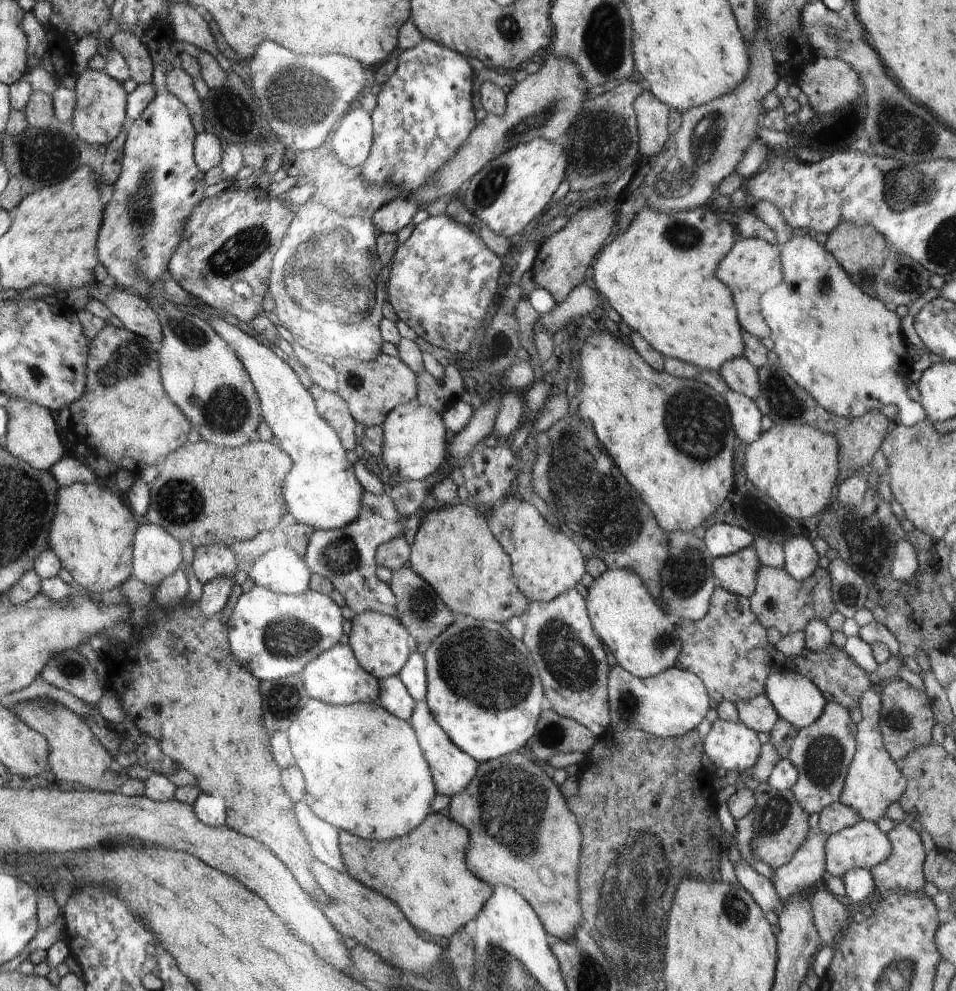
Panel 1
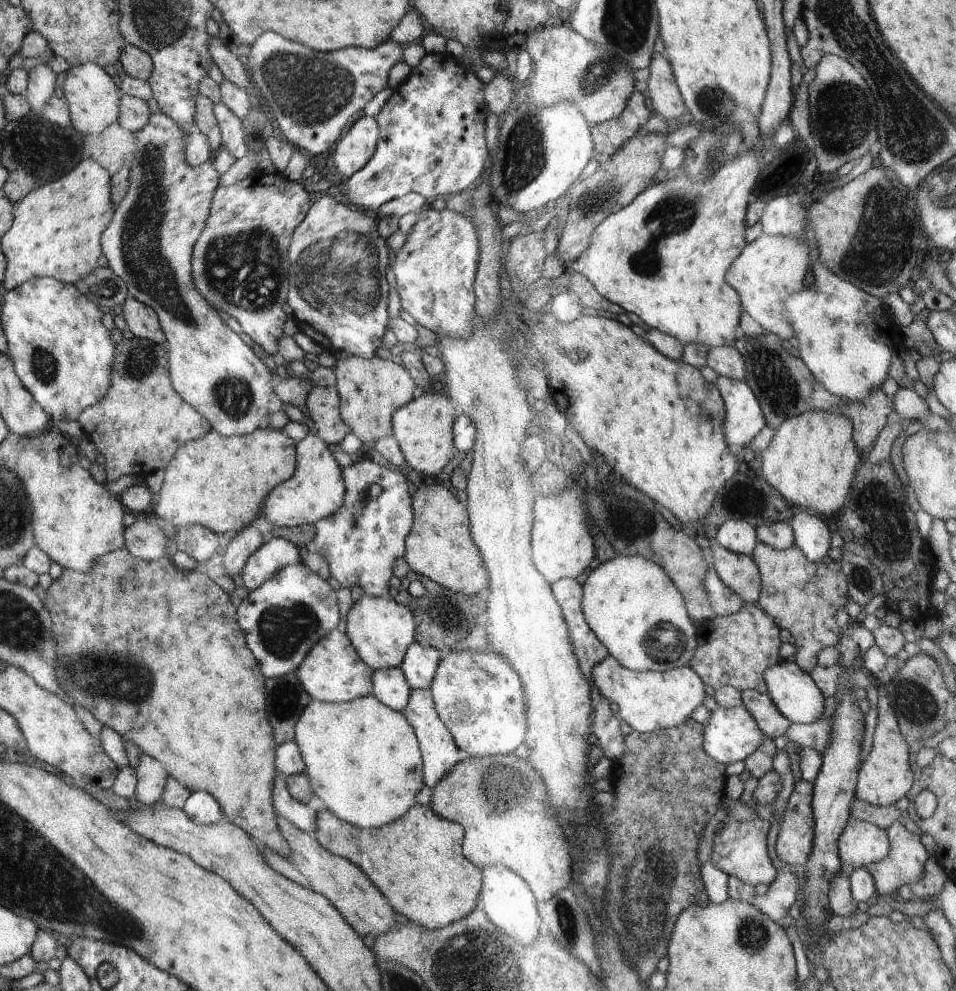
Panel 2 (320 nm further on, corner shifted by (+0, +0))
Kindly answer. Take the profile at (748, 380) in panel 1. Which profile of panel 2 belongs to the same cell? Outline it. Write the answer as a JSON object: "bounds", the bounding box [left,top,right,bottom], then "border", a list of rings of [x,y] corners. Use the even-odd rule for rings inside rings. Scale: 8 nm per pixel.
{"bounds":[707,345,744,380],"border":[[[734,345],[710,348],[707,354],[707,366],[719,376],[744,380],[744,358]]]}

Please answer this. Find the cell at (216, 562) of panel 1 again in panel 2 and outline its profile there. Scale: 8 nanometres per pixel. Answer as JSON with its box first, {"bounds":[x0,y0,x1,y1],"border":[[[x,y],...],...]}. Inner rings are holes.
{"bounds":[177,525,219,564],"border":[[[198,525],[177,528],[178,551],[188,554],[197,563],[203,564],[218,554],[219,538],[208,528]]]}

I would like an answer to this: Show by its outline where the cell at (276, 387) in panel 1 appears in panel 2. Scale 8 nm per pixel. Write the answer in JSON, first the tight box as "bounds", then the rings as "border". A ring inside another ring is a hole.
{"bounds":[261,432,347,528],"border":[[[308,432],[300,442],[295,443],[296,457],[299,460],[299,468],[295,469],[296,476],[280,484],[280,488],[275,488],[268,495],[261,518],[273,526],[287,526],[288,528],[304,524],[315,525],[320,520],[335,515],[343,508],[347,494],[346,480],[342,478],[342,470],[332,458],[326,443],[311,432]]]}

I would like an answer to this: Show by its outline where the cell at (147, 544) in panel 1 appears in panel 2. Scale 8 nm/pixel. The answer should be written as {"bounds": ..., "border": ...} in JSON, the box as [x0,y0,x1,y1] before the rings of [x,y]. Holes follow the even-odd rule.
{"bounds":[125,517,166,562],"border":[[[138,517],[127,529],[125,548],[139,560],[152,562],[164,557],[166,538],[152,517]]]}

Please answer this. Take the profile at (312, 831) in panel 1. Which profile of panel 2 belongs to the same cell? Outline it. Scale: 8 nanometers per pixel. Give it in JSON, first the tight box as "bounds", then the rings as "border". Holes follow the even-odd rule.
{"bounds":[272,772,318,836],"border":[[[279,772],[274,778],[272,800],[274,800],[274,809],[278,817],[286,818],[302,832],[314,836],[318,813],[316,810],[312,810],[309,806],[301,804],[292,798],[285,786],[285,776]]]}

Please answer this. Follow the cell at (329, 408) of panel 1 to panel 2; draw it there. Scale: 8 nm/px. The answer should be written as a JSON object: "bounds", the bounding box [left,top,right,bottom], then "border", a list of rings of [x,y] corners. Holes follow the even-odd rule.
{"bounds":[306,387,351,449],"border":[[[314,387],[306,400],[308,416],[316,425],[316,432],[336,449],[346,438],[351,426],[340,415],[340,398],[336,387]]]}

